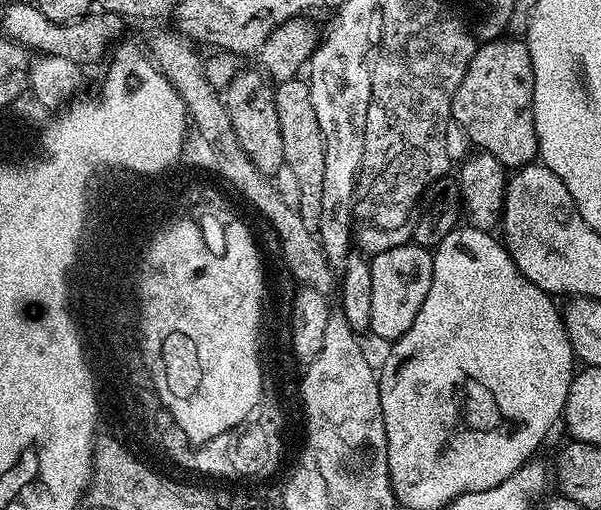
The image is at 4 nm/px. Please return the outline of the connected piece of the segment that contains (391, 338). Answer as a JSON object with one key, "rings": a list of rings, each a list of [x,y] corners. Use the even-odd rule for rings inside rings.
{"rings":[[[408,244],[389,248],[370,259],[373,272],[373,320],[370,333],[394,344],[413,328],[425,296],[429,296],[429,284],[433,284],[433,254],[428,247]]]}

